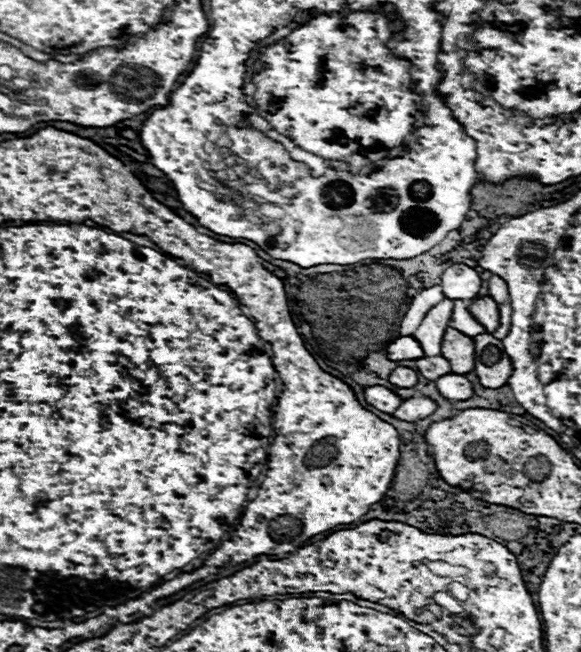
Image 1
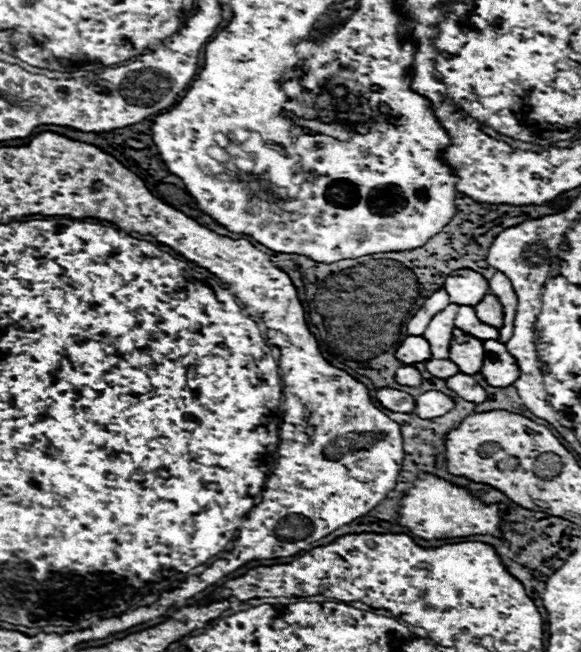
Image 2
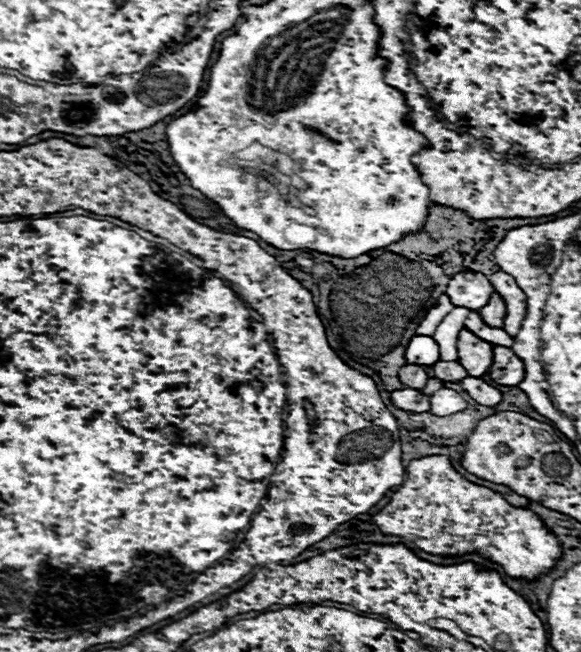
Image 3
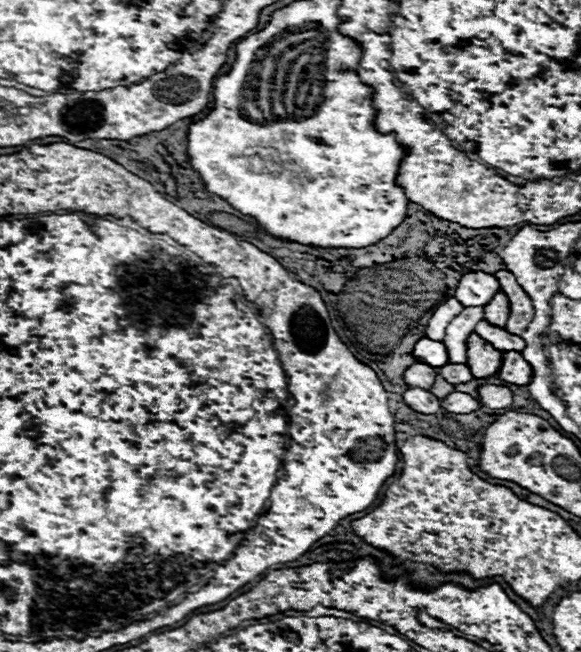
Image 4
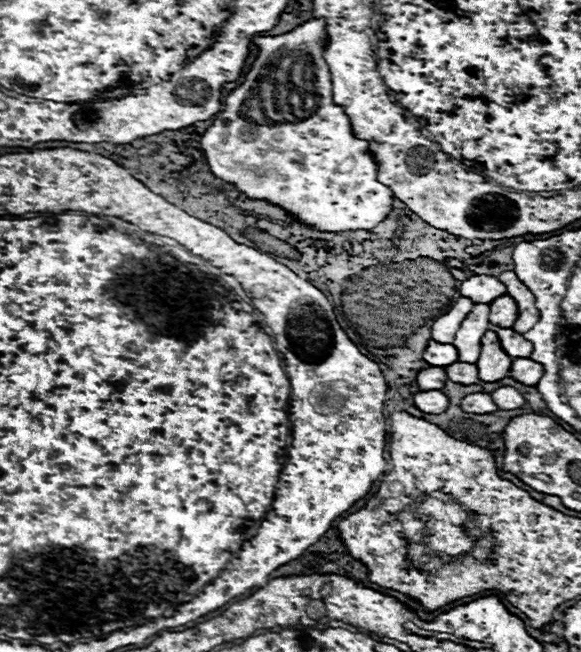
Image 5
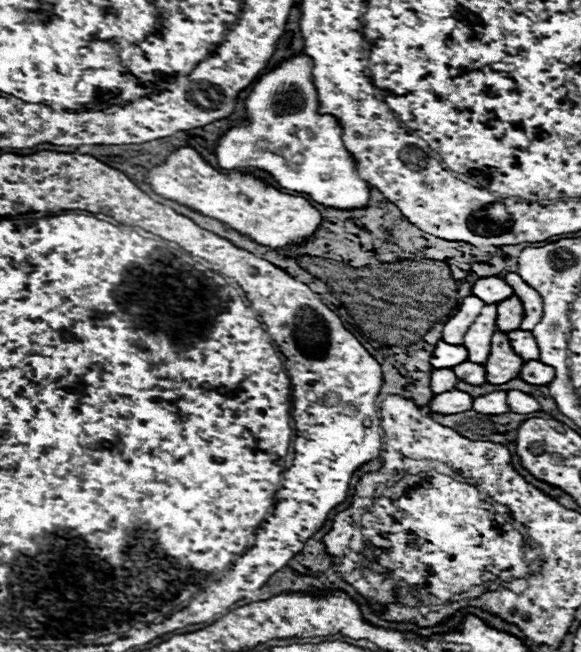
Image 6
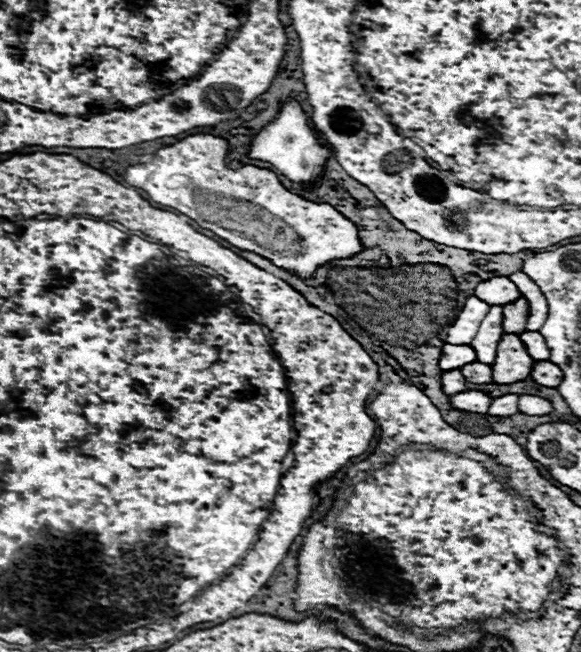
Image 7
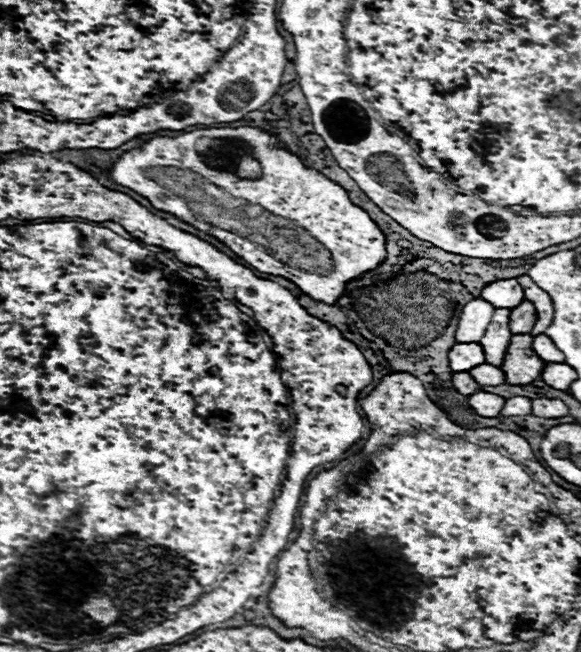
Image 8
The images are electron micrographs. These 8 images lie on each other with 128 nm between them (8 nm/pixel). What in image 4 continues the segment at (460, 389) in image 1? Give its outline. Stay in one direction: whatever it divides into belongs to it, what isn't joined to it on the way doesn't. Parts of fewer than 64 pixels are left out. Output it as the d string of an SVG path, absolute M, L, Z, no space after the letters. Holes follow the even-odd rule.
M492 384L490 386L480 386L478 392L480 392L482 404L488 406L488 408L494 408L494 410L508 408L514 402L514 396L512 396L510 388L506 388L506 386L492 386Z

